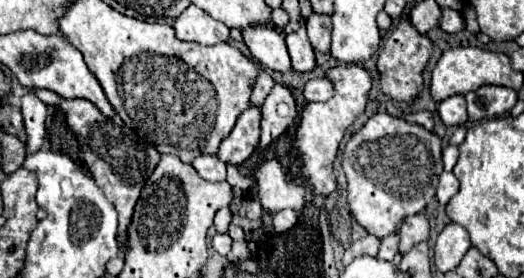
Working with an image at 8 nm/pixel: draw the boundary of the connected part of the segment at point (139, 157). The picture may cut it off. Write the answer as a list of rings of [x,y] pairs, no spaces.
[[[35,90],[35,94],[41,100],[47,100],[49,104],[59,106],[65,112],[67,124],[73,130],[75,138],[79,140],[79,148],[81,148],[83,160],[85,160],[91,176],[95,178],[95,182],[103,190],[105,198],[115,206],[115,210],[119,214],[117,240],[121,246],[121,240],[127,236],[127,226],[129,226],[135,202],[139,200],[139,194],[141,194],[147,178],[153,174],[155,166],[159,164],[161,154],[153,148],[153,144],[149,144],[145,138],[135,134],[123,120],[119,120],[117,116],[115,118],[103,116],[97,110],[97,106],[91,104],[89,100],[65,100],[51,90]]]

